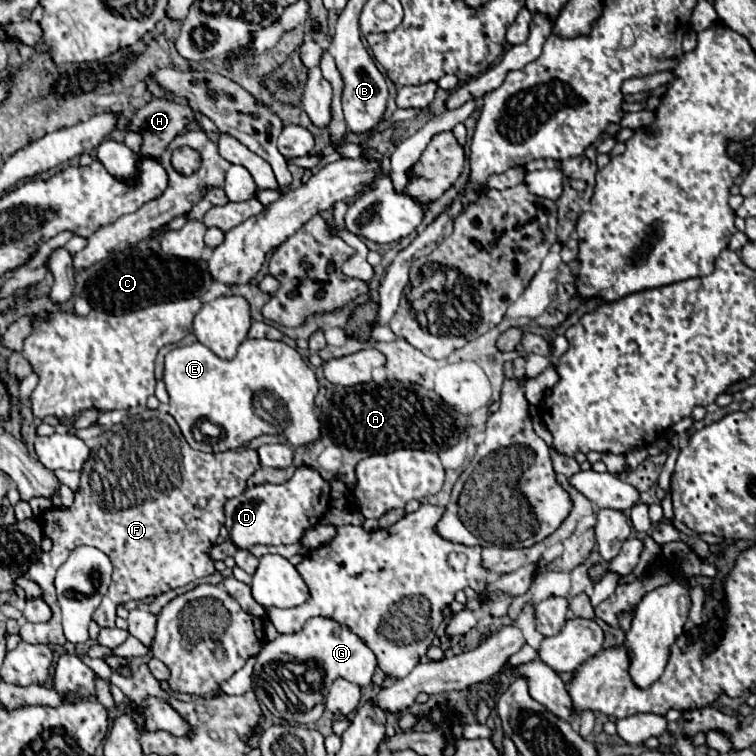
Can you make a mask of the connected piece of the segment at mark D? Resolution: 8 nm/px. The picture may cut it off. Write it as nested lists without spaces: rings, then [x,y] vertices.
[[[300,465],[286,483],[254,485],[244,489],[238,497],[232,497],[226,503],[226,529],[240,549],[250,549],[252,545],[290,545],[298,543],[302,535],[322,519],[328,507],[328,481],[322,479],[314,467]]]

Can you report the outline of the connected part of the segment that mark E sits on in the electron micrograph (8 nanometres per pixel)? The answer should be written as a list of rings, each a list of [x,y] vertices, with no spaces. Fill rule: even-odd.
[[[246,339],[240,343],[238,353],[234,359],[226,361],[214,355],[208,347],[202,343],[192,343],[188,347],[176,347],[170,353],[166,353],[164,361],[164,383],[166,391],[170,395],[168,413],[176,419],[176,423],[182,429],[184,439],[190,443],[190,447],[198,451],[226,451],[234,447],[246,445],[250,439],[260,437],[264,433],[284,433],[292,445],[302,445],[318,439],[320,431],[320,419],[316,417],[314,397],[318,393],[318,381],[314,377],[314,371],[310,365],[300,357],[300,353],[290,347],[284,341],[272,341],[272,339]],[[198,419],[208,419],[210,423],[220,427],[218,437],[208,437],[206,441],[194,439],[194,425]]]

